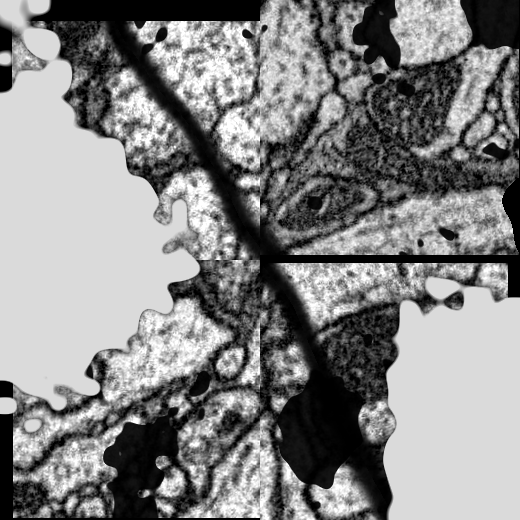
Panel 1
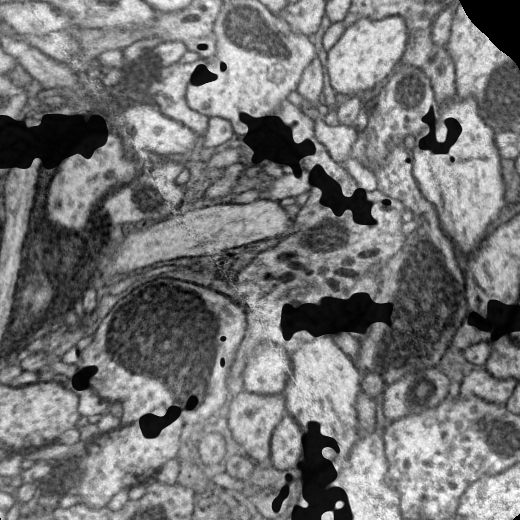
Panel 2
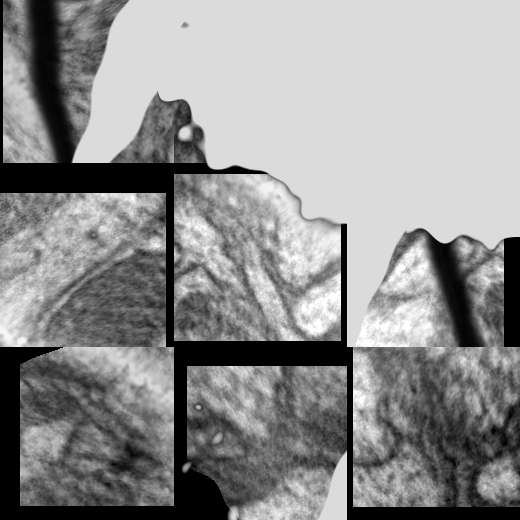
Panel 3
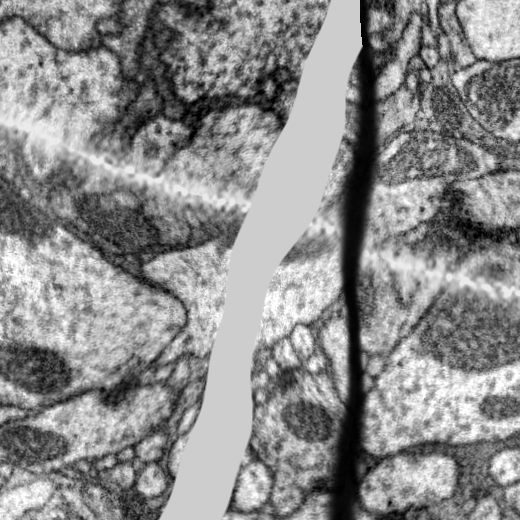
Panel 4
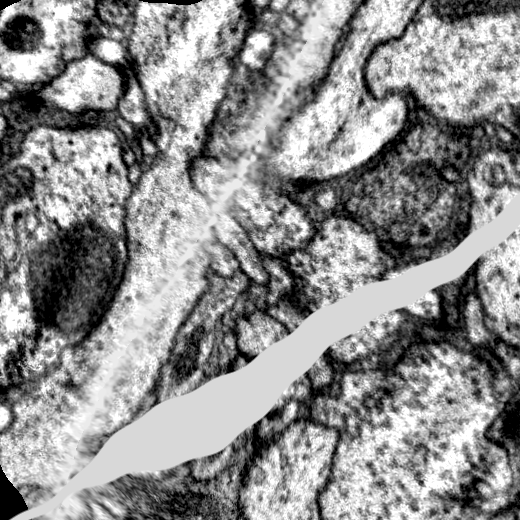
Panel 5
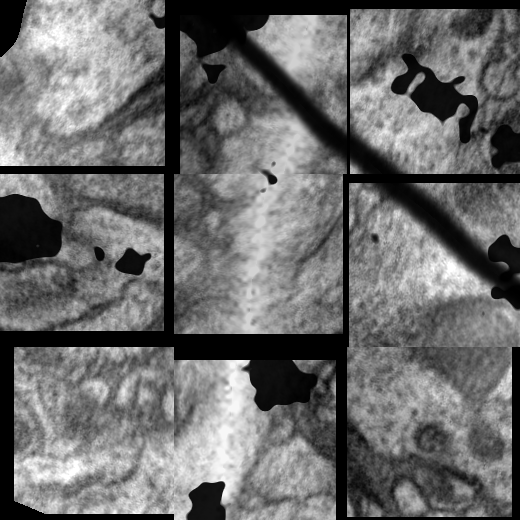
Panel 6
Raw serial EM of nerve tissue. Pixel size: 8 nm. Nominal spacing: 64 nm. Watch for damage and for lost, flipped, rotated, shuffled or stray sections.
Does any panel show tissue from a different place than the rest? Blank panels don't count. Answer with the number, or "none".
2

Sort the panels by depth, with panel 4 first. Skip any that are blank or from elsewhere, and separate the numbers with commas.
4, 3, 1, 5, 6

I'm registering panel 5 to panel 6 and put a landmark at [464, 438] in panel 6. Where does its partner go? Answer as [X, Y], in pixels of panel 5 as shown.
[5, 209]

